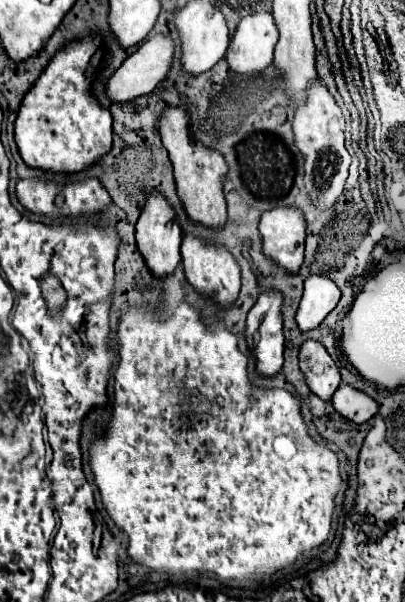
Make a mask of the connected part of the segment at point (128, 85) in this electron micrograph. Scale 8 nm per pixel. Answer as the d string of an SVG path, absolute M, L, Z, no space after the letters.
M156 35L148 41L144 41L136 53L132 53L118 69L116 73L108 79L106 83L106 95L108 99L116 101L116 103L126 103L132 101L140 95L148 95L156 89L156 85L168 75L170 71L170 61L172 61L172 53L174 53L174 43L164 37L164 35Z

